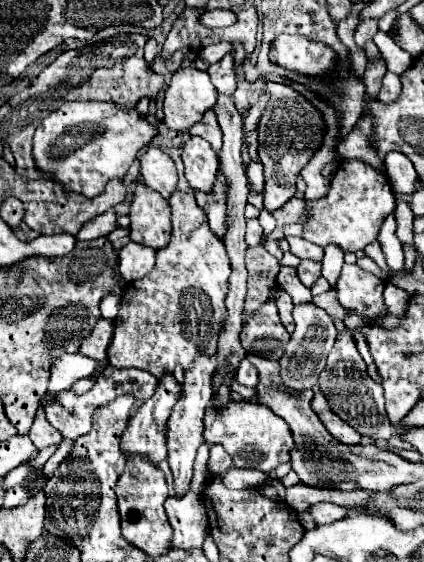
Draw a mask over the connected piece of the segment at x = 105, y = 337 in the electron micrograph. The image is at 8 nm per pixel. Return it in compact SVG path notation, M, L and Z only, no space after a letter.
M100 319L96 323L96 329L84 339L84 345L80 345L82 355L88 355L88 357L94 357L94 359L102 361L102 367L98 369L98 373L108 365L106 349L110 345L110 339L112 339L112 321Z

